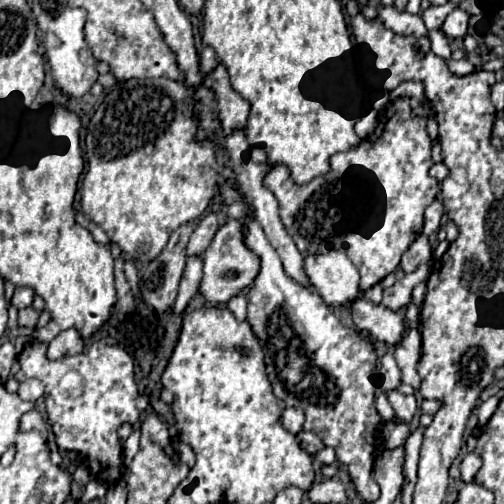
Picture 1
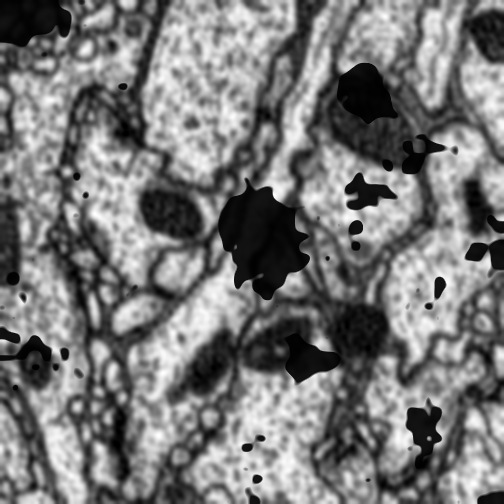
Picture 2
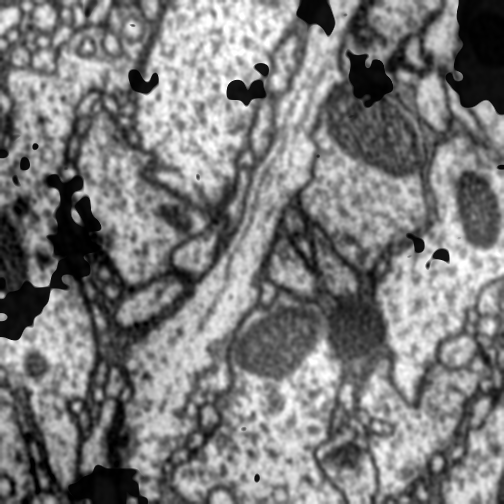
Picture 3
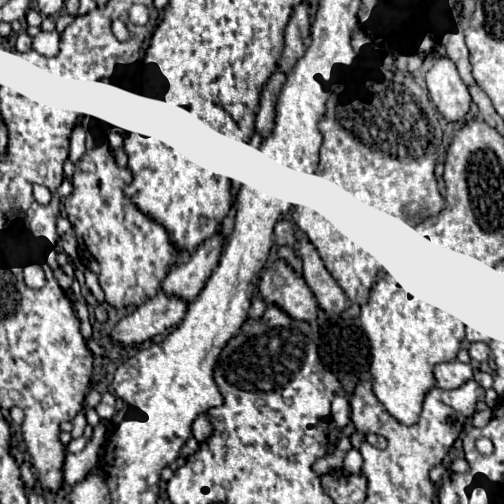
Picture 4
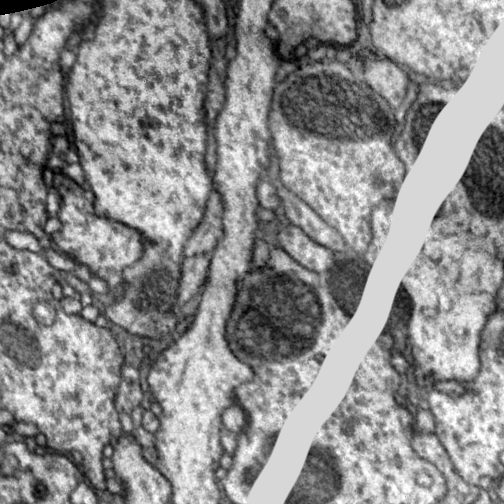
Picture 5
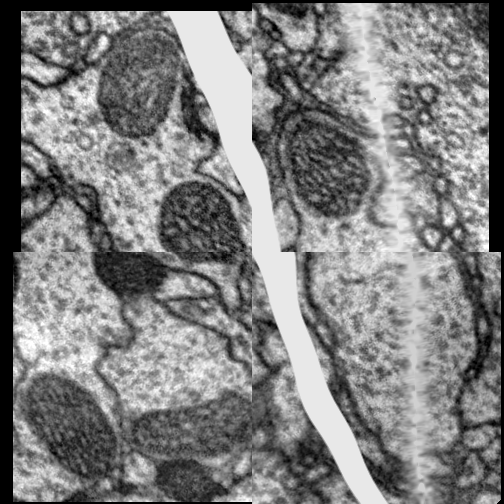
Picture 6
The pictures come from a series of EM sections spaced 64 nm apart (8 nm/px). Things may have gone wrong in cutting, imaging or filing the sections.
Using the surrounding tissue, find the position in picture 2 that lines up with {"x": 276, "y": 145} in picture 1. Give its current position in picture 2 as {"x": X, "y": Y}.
{"x": 227, "y": 145}

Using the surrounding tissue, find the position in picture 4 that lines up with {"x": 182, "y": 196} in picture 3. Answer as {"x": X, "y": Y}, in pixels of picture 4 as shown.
{"x": 171, "y": 219}

